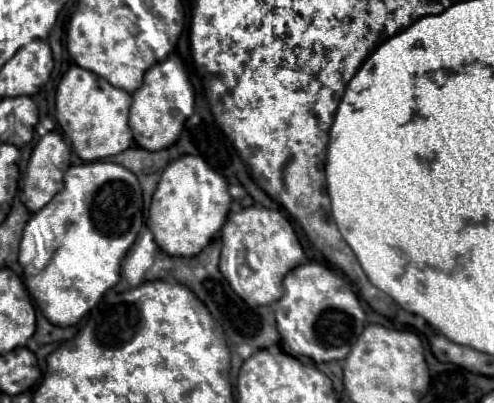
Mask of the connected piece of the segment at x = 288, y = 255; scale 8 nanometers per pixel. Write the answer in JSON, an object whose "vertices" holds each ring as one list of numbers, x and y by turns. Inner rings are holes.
{"vertices":[[255,204,243,208,237,214,229,214,221,236,221,274,227,278,235,294,239,294,245,302,253,302,257,306,277,302,283,292,285,274,295,266,307,262,291,221,279,210,269,210,265,206]]}

